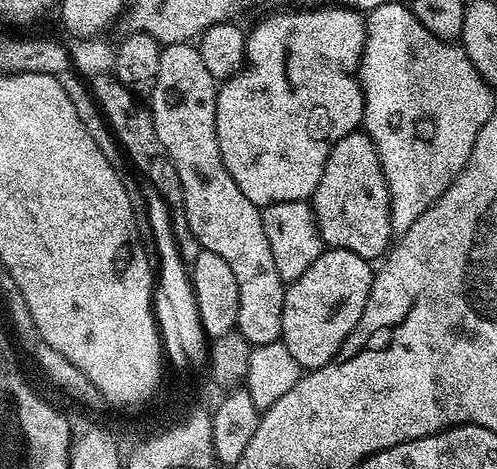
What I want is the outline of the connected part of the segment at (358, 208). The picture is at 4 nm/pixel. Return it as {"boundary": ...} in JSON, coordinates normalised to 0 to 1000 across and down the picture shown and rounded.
{"boundary":[[[730,275],[688,290],[656,341],[648,384],[624,437],[654,527],[712,537],[742,554],[771,552],[793,516],[785,469],[785,401],[748,292]]]}

